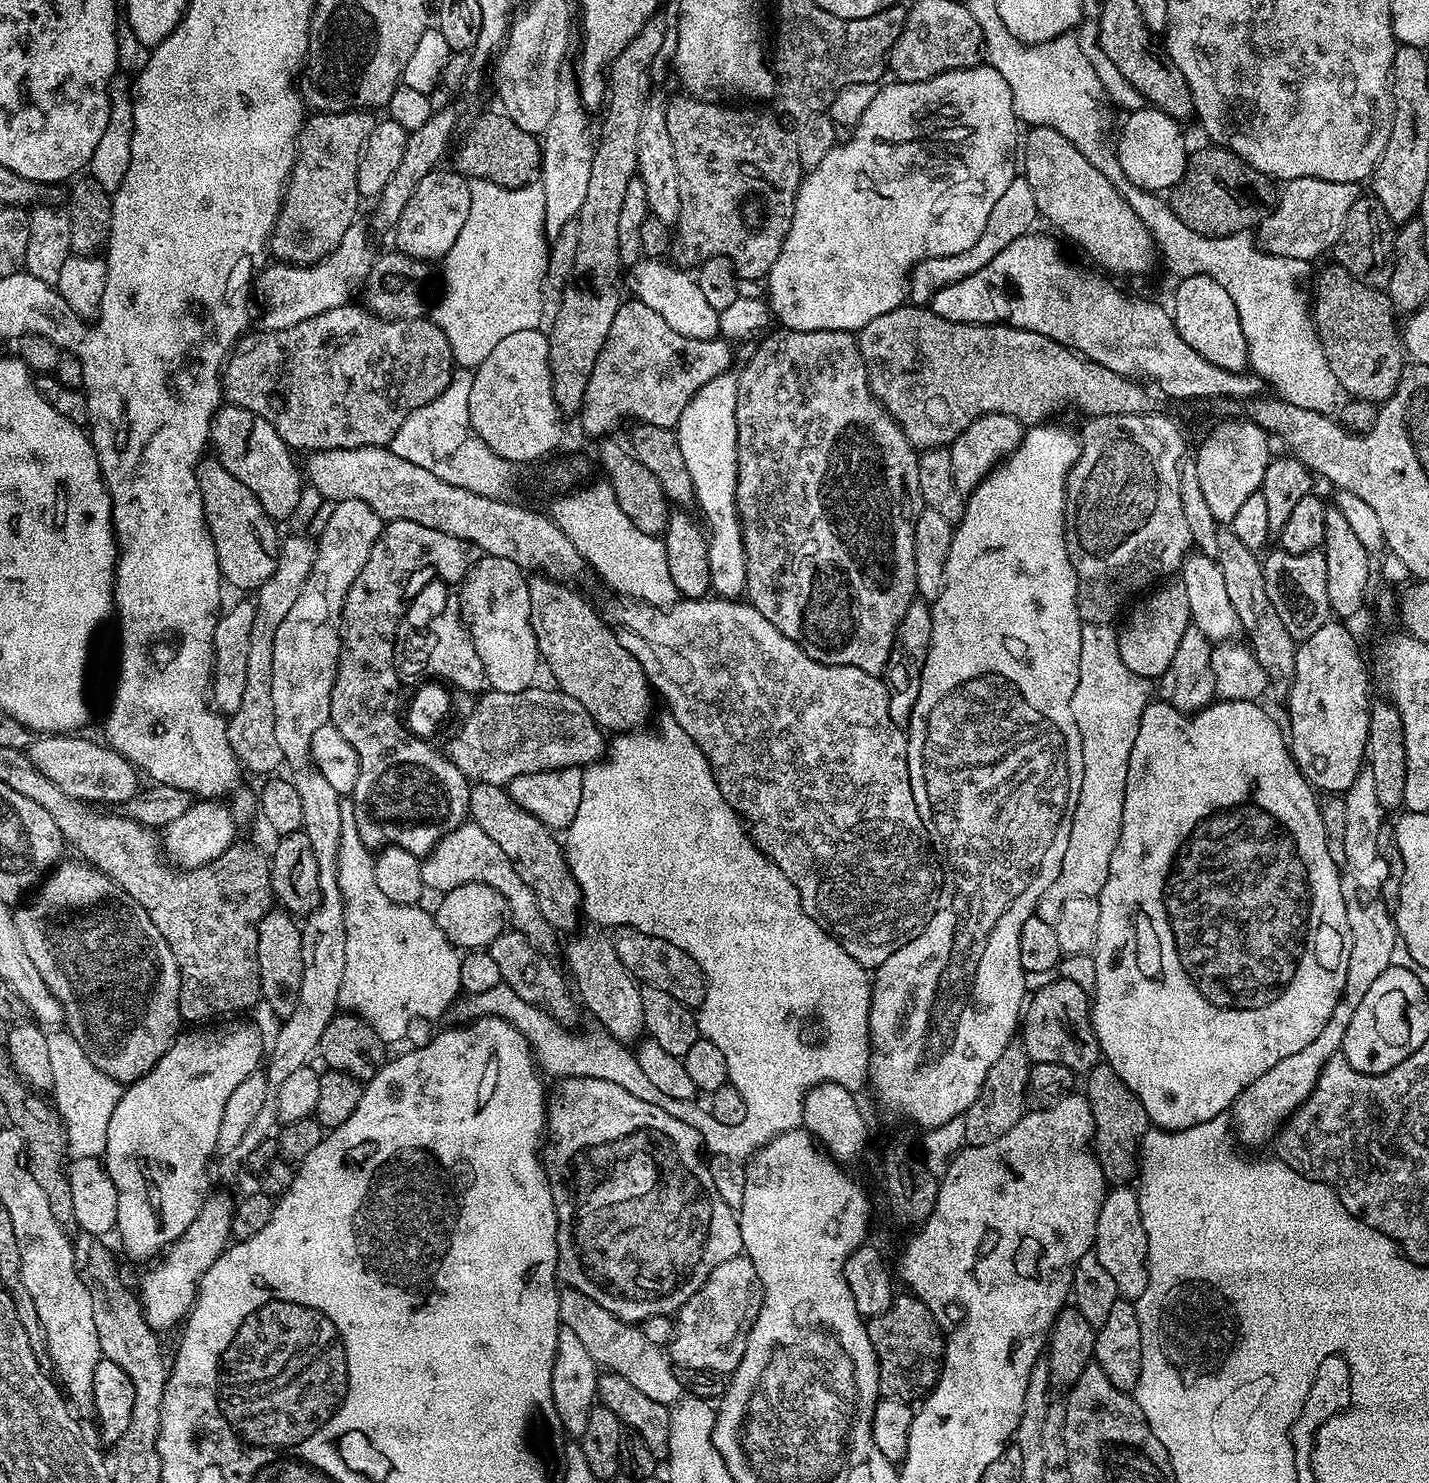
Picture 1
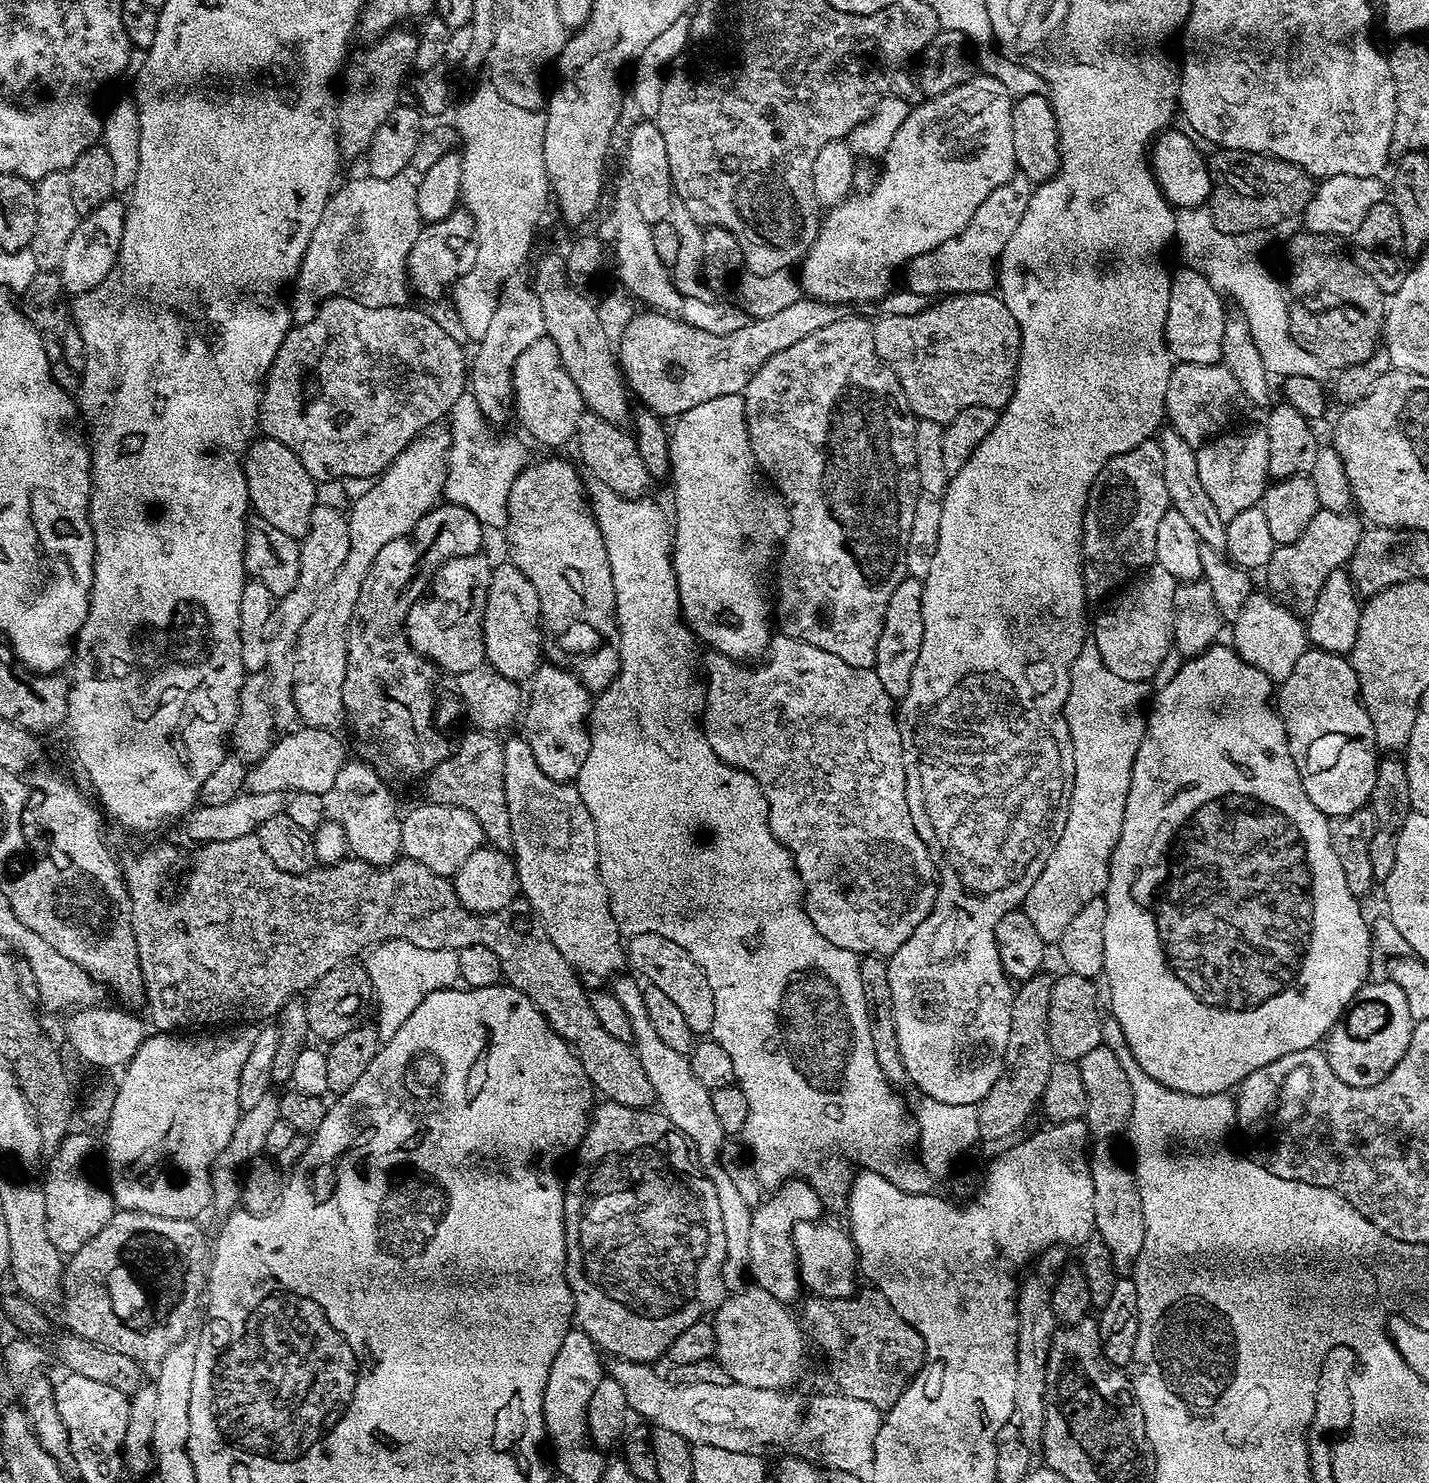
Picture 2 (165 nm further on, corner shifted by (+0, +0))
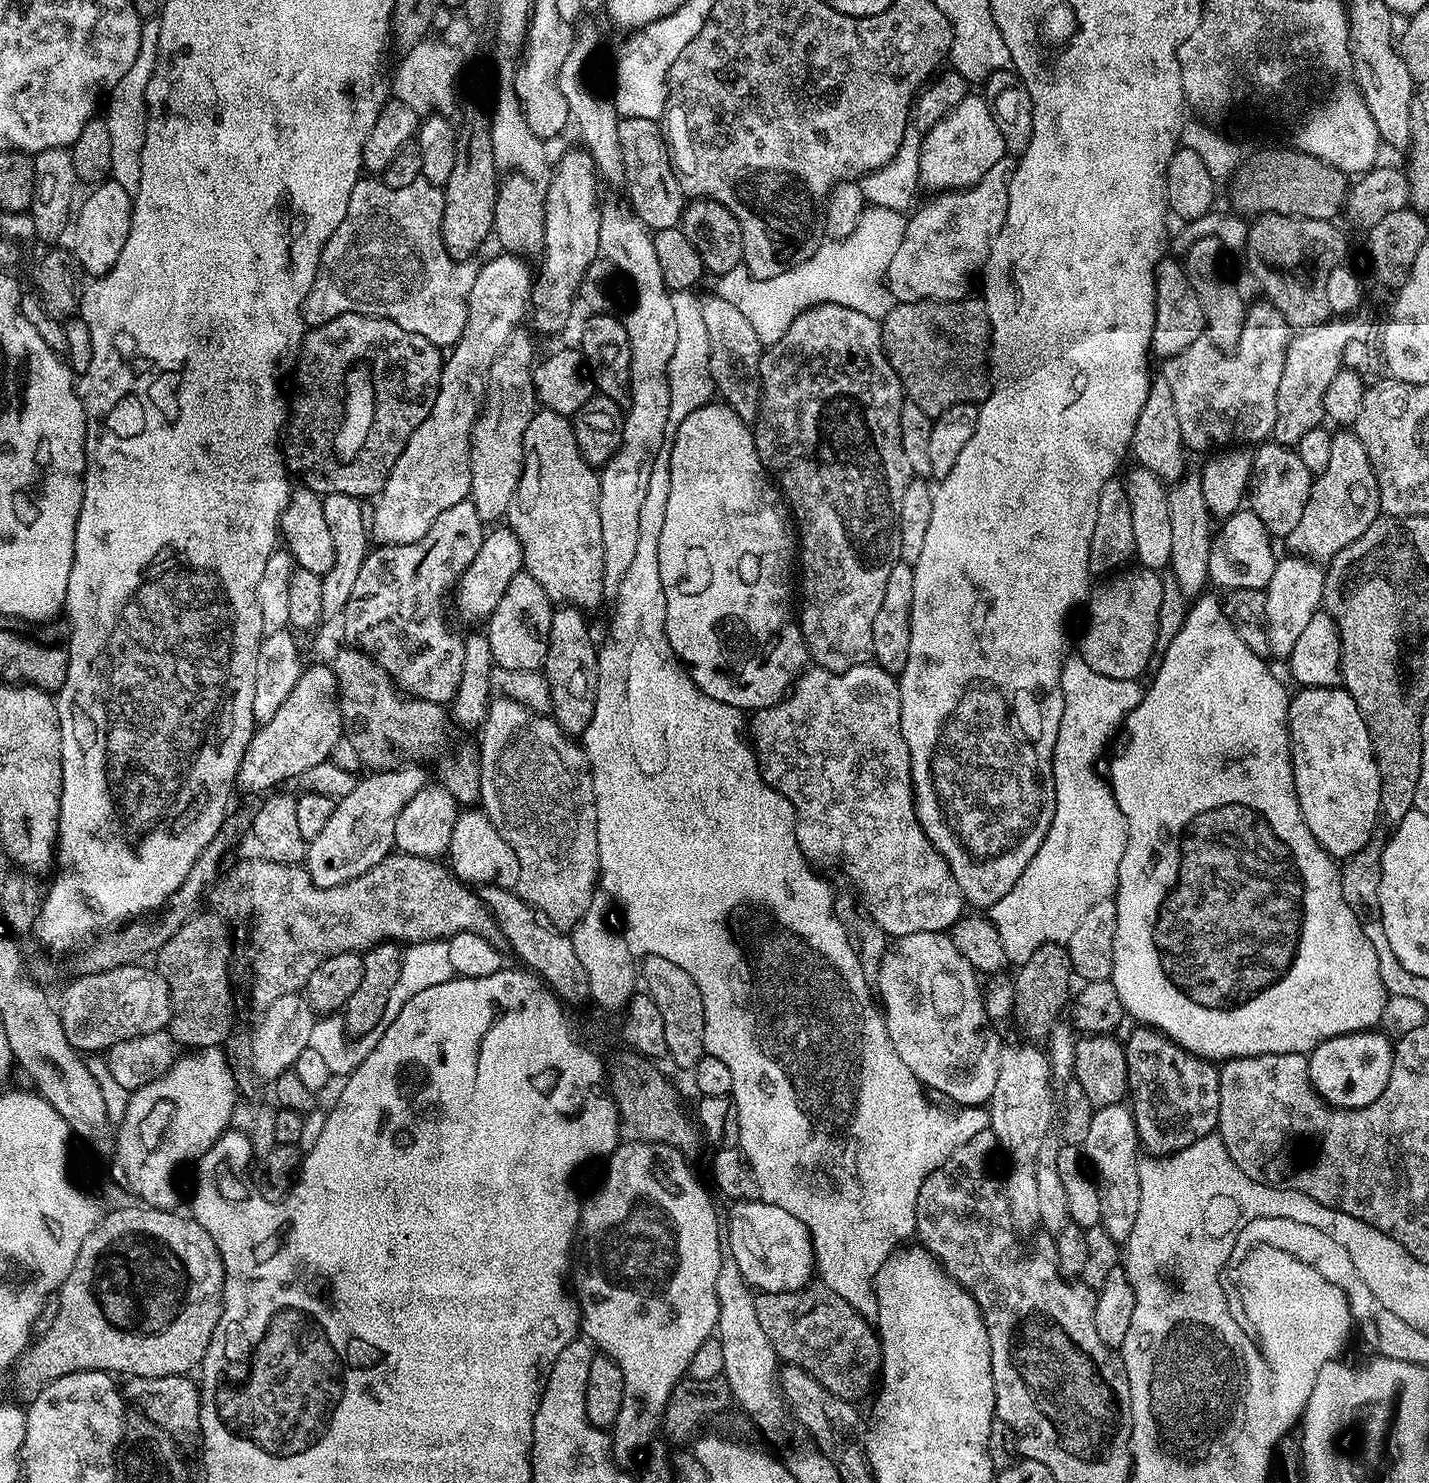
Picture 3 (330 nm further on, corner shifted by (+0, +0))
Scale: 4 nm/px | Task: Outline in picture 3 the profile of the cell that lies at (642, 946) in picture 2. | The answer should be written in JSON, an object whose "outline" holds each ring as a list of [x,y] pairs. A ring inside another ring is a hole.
{"outline":[[[645,956],[642,960],[642,984],[646,987],[646,994],[652,999],[656,1012],[662,1014],[662,1030],[664,1031],[664,1047],[667,1055],[672,1055],[672,1060],[680,1068],[695,1069],[696,1063],[706,1055],[706,1033],[709,1031],[704,1021],[704,1007],[702,994],[682,970],[682,966],[674,966],[667,958]]]}

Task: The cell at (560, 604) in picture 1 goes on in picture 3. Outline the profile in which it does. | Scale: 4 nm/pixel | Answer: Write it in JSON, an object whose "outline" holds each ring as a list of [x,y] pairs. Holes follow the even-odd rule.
{"outline":[[[541,407],[534,414],[534,418],[530,418],[530,426],[526,426],[526,434],[524,435],[524,469],[520,475],[518,486],[514,490],[514,498],[508,507],[506,524],[518,538],[518,542],[524,551],[523,571],[528,572],[530,578],[534,578],[534,582],[538,582],[538,586],[542,586],[542,590],[546,590],[546,594],[552,600],[553,605],[589,610],[588,608],[596,608],[600,603],[605,603],[604,579],[602,578],[602,522],[598,519],[599,497],[600,478],[597,469],[593,465],[588,464],[586,458],[582,458],[582,454],[578,450],[578,442],[574,438],[571,419],[549,408]]]}

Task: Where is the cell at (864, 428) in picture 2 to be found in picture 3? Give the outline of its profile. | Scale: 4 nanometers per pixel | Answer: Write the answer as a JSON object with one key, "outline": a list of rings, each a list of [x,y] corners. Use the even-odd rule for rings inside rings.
{"outline":[[[813,304],[804,312],[799,312],[794,318],[794,322],[790,322],[790,326],[786,330],[786,334],[782,334],[782,338],[778,338],[778,342],[767,345],[766,351],[760,357],[760,409],[754,421],[754,435],[756,437],[756,453],[758,458],[764,464],[764,468],[768,471],[769,476],[778,485],[789,509],[794,517],[795,523],[798,525],[798,619],[800,621],[800,632],[804,636],[804,642],[808,646],[808,655],[819,667],[830,670],[831,672],[845,672],[859,664],[873,663],[874,657],[874,617],[878,615],[878,610],[882,610],[882,597],[886,591],[886,582],[890,579],[890,570],[894,570],[894,566],[900,560],[900,527],[898,526],[898,518],[900,517],[900,507],[902,506],[902,494],[906,490],[906,486],[913,480],[914,473],[910,462],[906,462],[906,453],[902,451],[902,434],[900,433],[900,415],[902,414],[902,406],[906,402],[904,388],[900,385],[898,374],[890,366],[888,355],[884,353],[884,343],[882,342],[882,334],[880,333],[881,321],[874,318],[866,318],[866,314],[858,314],[858,310],[850,310],[841,304]]]}

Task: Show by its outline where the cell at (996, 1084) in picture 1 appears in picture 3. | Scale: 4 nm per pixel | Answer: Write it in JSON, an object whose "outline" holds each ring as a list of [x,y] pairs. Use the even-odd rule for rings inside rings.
{"outline":[[[1063,944],[1038,946],[1025,964],[1019,965],[1016,985],[1012,988],[1012,1000],[1016,1003],[1016,1012],[1020,1015],[1020,1024],[1029,1041],[1044,1042],[1052,1032],[1052,1027],[1061,1019],[1060,1011],[1068,1000],[1068,991],[1074,983],[1074,973],[1070,954]]]}

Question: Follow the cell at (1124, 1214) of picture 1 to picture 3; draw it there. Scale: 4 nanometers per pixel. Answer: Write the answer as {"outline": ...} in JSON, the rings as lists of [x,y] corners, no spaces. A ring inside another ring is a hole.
{"outline":[[[1121,1102],[1114,1106],[1096,1109],[1094,1118],[1090,1122],[1090,1130],[1086,1133],[1082,1152],[1087,1163],[1089,1165],[1092,1163],[1096,1167],[1094,1179],[1097,1188],[1100,1189],[1102,1202],[1099,1227],[1104,1228],[1106,1234],[1110,1234],[1110,1238],[1114,1238],[1117,1242],[1128,1241],[1130,1230],[1134,1230],[1134,1221],[1138,1219],[1140,1201],[1138,1157],[1142,1152],[1131,1107]]]}

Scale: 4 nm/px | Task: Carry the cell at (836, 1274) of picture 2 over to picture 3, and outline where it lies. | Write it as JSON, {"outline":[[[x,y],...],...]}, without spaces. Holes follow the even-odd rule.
{"outline":[[[762,1199],[742,1200],[731,1205],[726,1216],[726,1248],[730,1251],[730,1259],[738,1266],[744,1281],[760,1292],[793,1292],[799,1288],[807,1288],[813,1283],[816,1255],[812,1249],[812,1236],[807,1226],[798,1222],[794,1214],[786,1214],[782,1206],[767,1204]]]}

